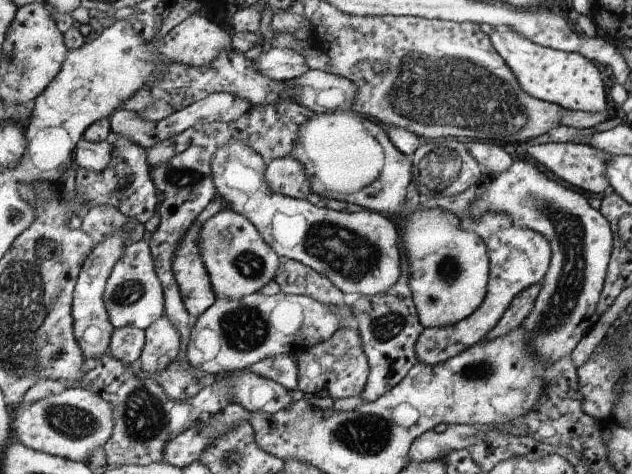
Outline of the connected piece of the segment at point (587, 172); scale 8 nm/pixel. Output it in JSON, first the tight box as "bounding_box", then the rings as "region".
{"bounding_box":[524,142,610,195],"region":[[[549,142],[528,146],[524,150],[534,163],[540,165],[541,169],[544,169],[547,173],[552,173],[556,179],[566,183],[566,185],[570,185],[570,187],[574,187],[574,189],[580,189],[584,193],[600,195],[609,187],[604,169],[607,167],[607,161],[610,156],[598,149],[592,148],[590,145],[574,142]]]}

